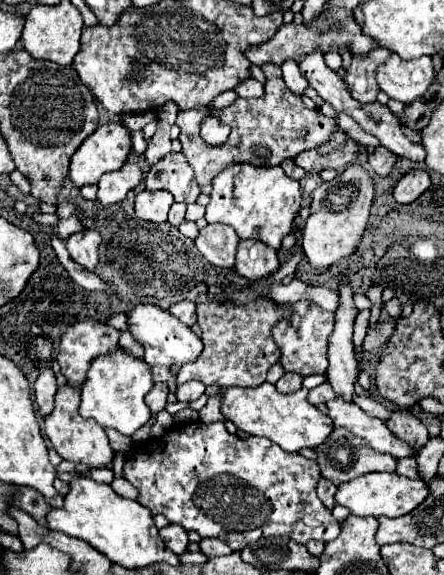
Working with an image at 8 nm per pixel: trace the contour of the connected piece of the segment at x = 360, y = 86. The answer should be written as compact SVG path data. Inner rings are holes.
M372 50L370 54L364 56L352 56L350 66L346 68L344 74L344 82L352 94L354 100L366 104L366 102L374 102L378 90L378 84L374 82L374 66L378 66L378 62L384 62L390 56L388 50Z

